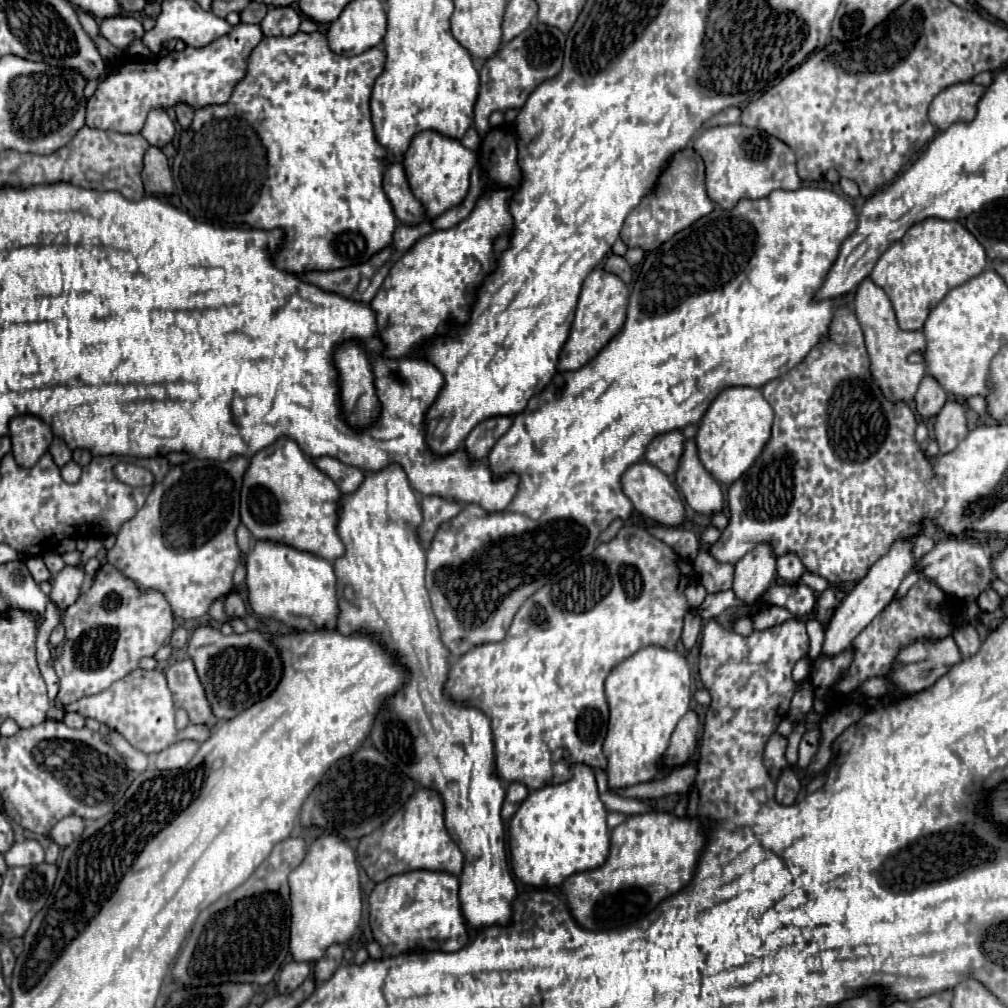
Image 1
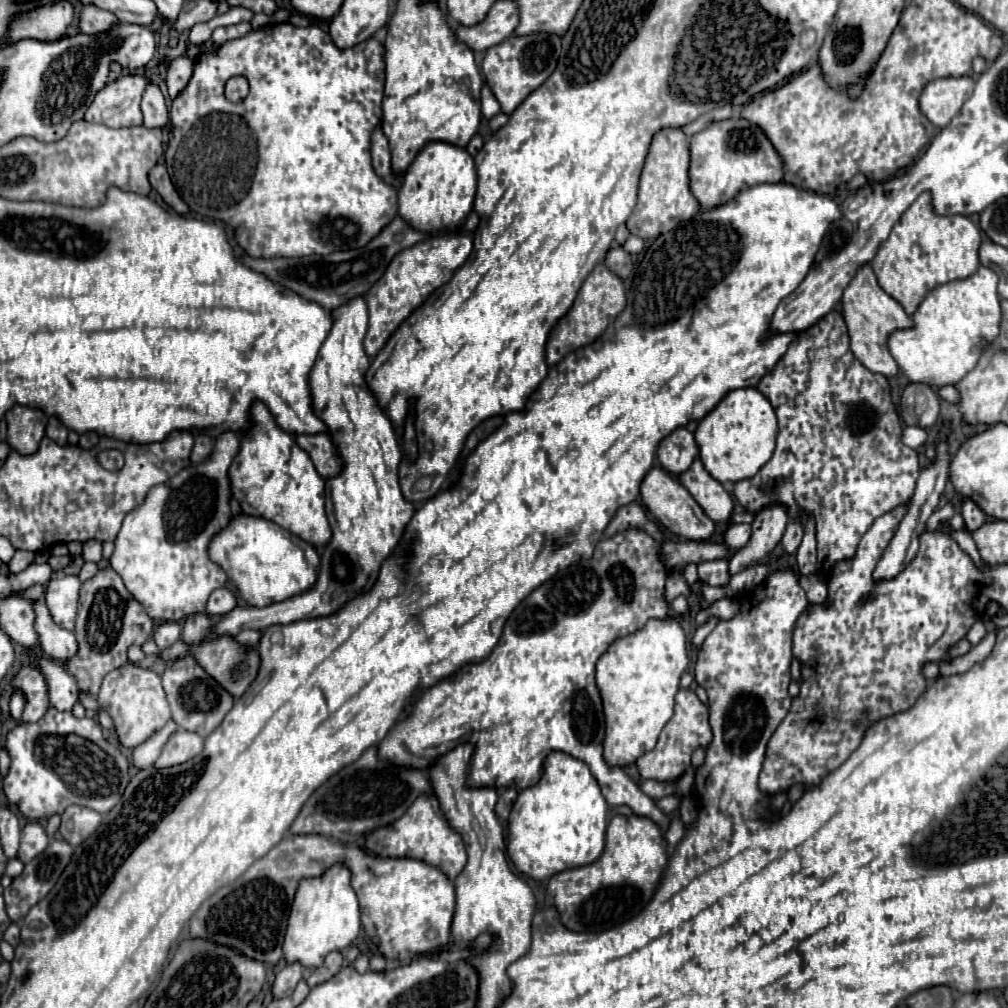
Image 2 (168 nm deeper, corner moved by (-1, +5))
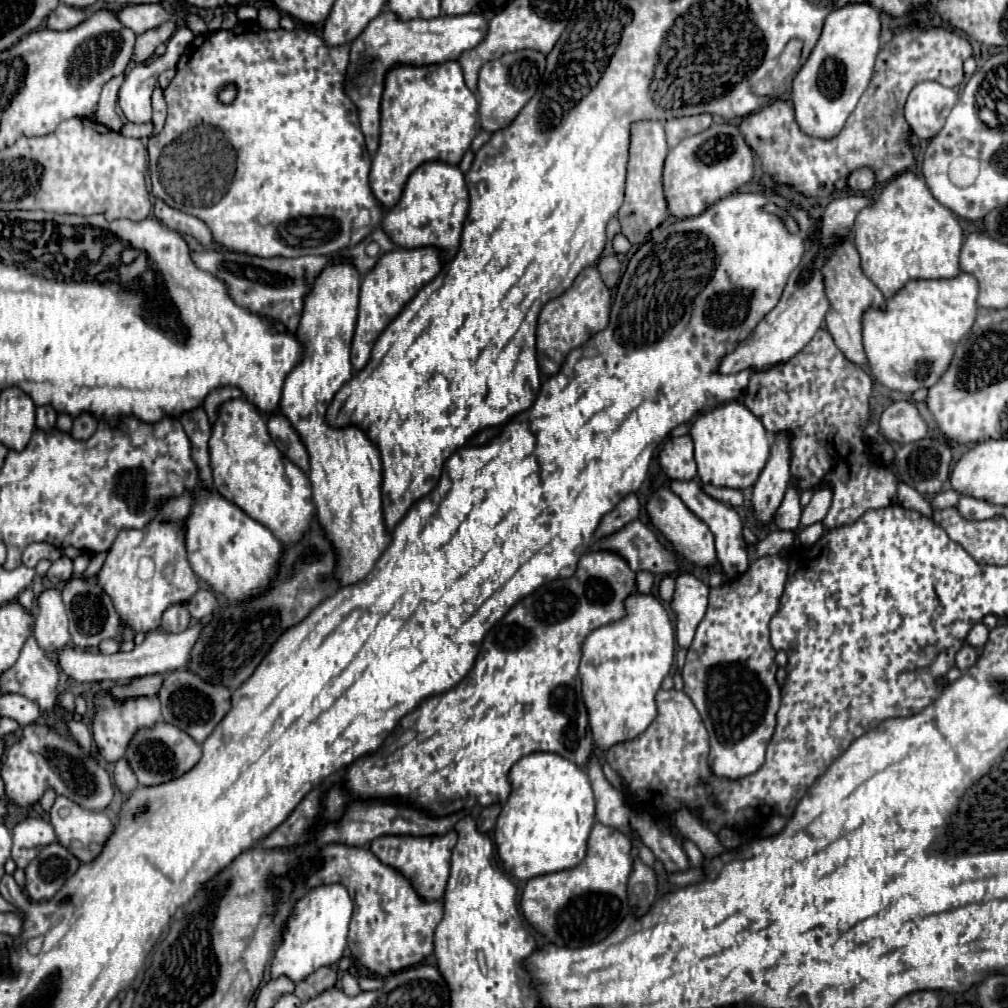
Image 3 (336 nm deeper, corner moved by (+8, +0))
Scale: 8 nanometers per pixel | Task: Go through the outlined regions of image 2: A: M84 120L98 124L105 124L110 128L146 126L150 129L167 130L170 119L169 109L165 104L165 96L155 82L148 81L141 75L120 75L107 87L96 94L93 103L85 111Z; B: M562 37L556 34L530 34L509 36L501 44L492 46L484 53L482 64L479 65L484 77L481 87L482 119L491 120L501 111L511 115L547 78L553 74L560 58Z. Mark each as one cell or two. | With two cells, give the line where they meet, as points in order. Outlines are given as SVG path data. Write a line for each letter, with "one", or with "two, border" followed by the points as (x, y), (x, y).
A: two, border (148, 81), (143, 88), (139, 102), (139, 109), (143, 119), (142, 124)
B: two, border (484, 82), (488, 85), (493, 97), (502, 110)

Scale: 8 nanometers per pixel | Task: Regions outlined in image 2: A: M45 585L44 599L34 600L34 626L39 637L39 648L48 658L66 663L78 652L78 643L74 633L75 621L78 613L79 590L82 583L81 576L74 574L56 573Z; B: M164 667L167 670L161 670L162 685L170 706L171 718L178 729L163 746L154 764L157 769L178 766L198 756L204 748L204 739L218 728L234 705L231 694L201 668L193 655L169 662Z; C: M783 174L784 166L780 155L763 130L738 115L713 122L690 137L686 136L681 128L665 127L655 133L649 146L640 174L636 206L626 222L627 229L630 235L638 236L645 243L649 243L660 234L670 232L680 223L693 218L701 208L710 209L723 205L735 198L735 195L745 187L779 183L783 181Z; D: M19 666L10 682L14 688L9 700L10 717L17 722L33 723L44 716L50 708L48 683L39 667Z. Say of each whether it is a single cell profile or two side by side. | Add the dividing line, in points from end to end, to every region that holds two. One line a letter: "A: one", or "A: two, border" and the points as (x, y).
A: two, border (44, 599), (50, 617), (58, 625), (73, 631)
B: two, border (178, 729), (188, 729), (197, 733), (203, 739)
C: two, border (689, 137), (688, 187), (690, 193), (699, 203), (700, 208)
D: two, border (14, 689), (19, 689), (25, 695), (25, 704), (21, 712), (22, 720)

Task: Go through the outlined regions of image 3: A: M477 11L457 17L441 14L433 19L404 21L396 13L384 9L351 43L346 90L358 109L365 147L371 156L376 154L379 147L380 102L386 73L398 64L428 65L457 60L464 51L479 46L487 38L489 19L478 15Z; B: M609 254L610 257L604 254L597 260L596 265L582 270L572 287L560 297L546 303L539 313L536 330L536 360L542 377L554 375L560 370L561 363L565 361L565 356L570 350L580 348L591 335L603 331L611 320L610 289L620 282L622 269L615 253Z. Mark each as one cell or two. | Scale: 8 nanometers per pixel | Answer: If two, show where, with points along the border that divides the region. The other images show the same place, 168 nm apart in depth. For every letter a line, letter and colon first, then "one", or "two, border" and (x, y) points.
A: one
B: two, border (596, 265), (601, 280), (610, 288)

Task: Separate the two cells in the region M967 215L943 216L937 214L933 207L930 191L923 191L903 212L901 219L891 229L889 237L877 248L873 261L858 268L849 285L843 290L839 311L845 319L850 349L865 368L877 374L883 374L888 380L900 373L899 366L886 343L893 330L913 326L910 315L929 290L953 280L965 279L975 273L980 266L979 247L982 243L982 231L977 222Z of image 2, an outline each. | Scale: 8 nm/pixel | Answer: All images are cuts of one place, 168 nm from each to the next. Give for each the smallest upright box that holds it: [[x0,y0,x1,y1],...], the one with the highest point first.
[[870,191,982,315],[838,263,913,380]]

